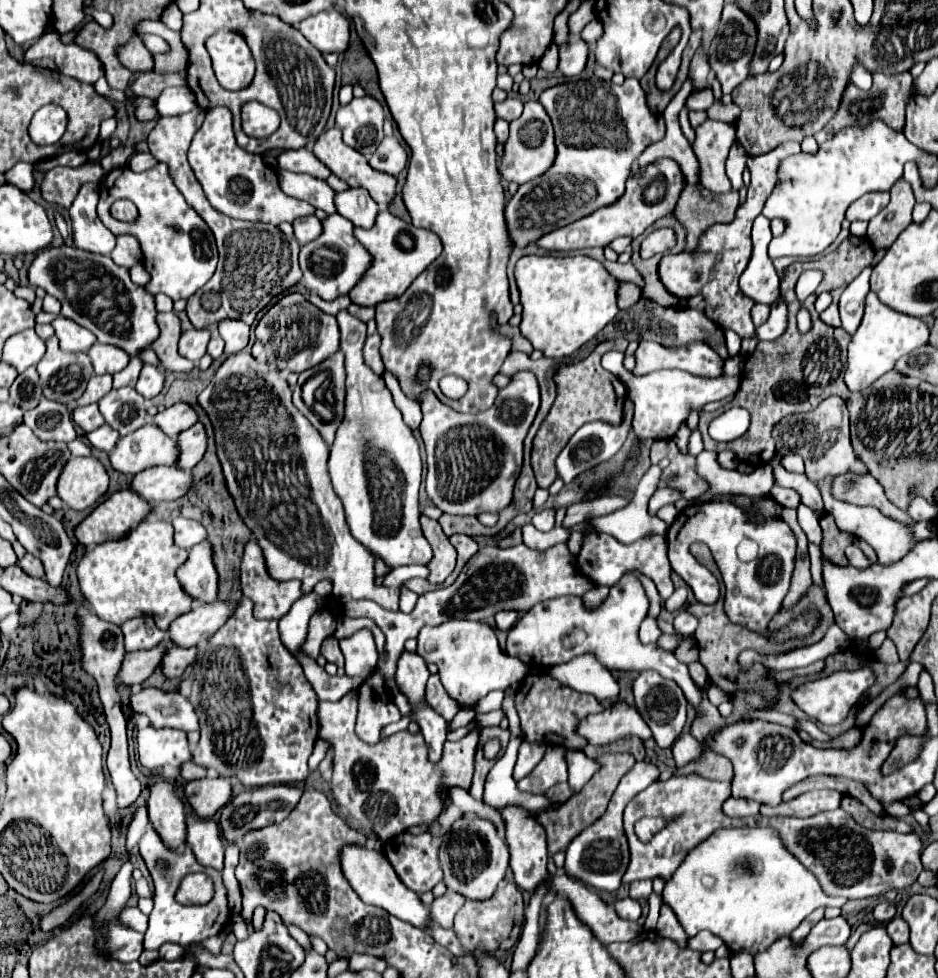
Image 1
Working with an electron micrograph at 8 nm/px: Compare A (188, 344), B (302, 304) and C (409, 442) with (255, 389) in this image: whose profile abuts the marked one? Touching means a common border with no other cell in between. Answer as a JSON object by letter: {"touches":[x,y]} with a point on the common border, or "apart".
{"A":"apart","B":{"touches":[272,367]},"C":{"touches":[342,506]}}

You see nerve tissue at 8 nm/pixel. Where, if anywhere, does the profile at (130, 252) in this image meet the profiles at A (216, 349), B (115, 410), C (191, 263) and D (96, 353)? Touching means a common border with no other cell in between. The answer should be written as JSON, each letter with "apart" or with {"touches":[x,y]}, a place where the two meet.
{"A":"apart","B":"apart","C":{"touches":[137,241]},"D":"apart"}

